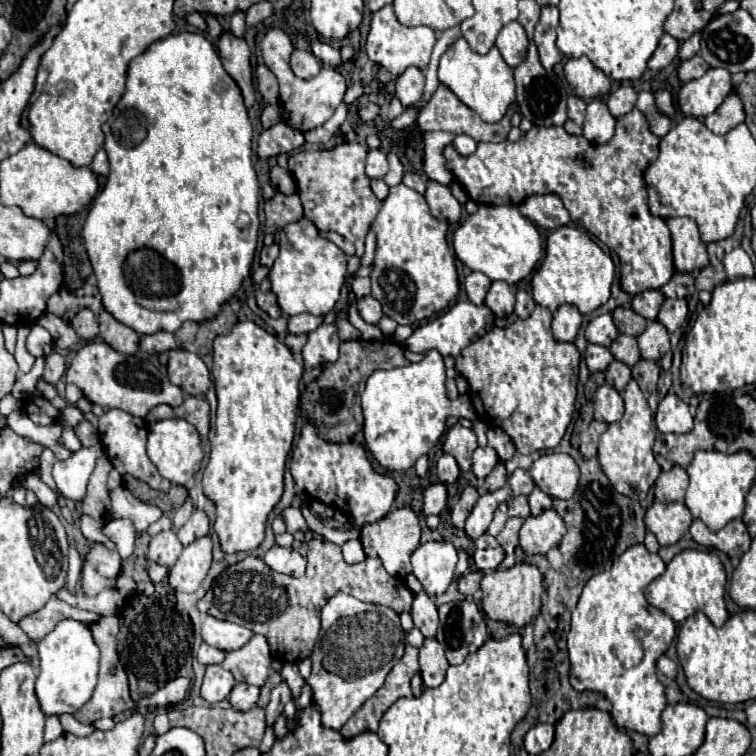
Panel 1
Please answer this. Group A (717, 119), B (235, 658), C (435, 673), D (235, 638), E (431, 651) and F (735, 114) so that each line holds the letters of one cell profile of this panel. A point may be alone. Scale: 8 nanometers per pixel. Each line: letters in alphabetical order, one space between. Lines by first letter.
A F
B
C E
D

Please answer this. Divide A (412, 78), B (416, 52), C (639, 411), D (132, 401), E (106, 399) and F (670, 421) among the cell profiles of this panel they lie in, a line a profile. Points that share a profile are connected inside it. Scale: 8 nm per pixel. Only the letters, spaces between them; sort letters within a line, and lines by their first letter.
A
B
C
D E
F

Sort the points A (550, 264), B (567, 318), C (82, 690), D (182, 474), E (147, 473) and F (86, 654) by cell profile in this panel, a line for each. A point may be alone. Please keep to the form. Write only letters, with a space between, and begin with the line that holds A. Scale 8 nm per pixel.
A
B
C F
D
E

